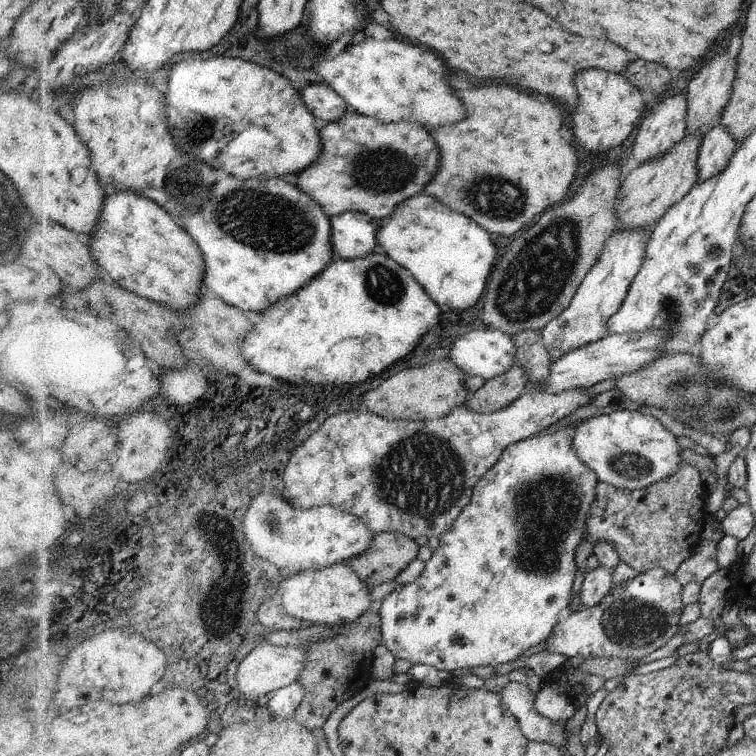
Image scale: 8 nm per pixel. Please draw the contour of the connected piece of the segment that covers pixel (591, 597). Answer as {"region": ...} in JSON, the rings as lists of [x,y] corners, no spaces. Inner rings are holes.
{"region":[[[598,567],[596,570],[588,569],[581,591],[577,598],[577,604],[580,607],[590,607],[598,605],[609,594],[612,586],[612,576],[610,571],[604,567]]]}

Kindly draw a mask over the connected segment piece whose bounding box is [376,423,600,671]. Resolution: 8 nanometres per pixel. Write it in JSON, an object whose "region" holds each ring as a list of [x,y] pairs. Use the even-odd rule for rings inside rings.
{"region":[[[569,423],[566,427],[542,436],[533,436],[524,442],[510,445],[506,450],[506,458],[497,462],[486,473],[486,478],[478,483],[478,490],[473,490],[473,496],[461,516],[457,518],[452,529],[441,535],[439,548],[432,553],[426,562],[422,574],[413,583],[398,585],[376,606],[377,619],[381,622],[381,644],[386,646],[396,658],[406,658],[416,665],[430,665],[438,670],[460,670],[460,668],[478,668],[478,666],[498,666],[514,661],[532,646],[546,640],[559,622],[558,614],[568,607],[568,600],[572,598],[572,586],[576,576],[574,552],[584,536],[586,518],[589,518],[593,502],[597,498],[597,484],[600,482],[597,474],[580,458],[573,446],[573,437],[578,423]]]}

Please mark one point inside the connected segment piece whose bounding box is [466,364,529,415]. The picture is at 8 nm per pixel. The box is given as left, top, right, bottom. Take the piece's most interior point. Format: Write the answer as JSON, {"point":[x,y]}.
{"point":[499,392]}

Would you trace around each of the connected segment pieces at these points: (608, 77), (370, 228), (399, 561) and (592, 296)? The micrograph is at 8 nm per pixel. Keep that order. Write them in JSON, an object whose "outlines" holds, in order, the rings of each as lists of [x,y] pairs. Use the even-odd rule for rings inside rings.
{"outlines":[[[[586,70],[586,74],[582,74],[582,82],[578,82],[576,89],[580,106],[572,116],[574,134],[578,136],[578,144],[582,144],[590,152],[608,154],[610,148],[618,148],[644,119],[646,102],[640,90],[636,90],[626,78],[620,76],[620,73]]],[[[348,211],[330,220],[334,259],[359,259],[373,253],[381,222],[358,211]]],[[[380,533],[371,548],[346,564],[354,569],[370,588],[392,582],[418,556],[421,542],[402,533]]],[[[639,227],[633,231],[622,231],[618,228],[609,238],[601,258],[582,282],[576,296],[570,301],[569,308],[557,315],[541,331],[544,346],[552,361],[610,335],[607,323],[621,309],[630,285],[633,284],[638,270],[641,269],[650,234],[650,230],[644,231]]]]}

